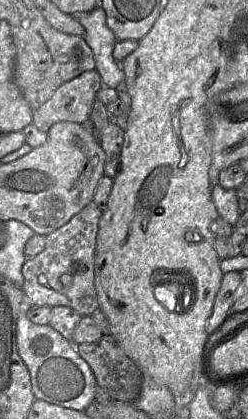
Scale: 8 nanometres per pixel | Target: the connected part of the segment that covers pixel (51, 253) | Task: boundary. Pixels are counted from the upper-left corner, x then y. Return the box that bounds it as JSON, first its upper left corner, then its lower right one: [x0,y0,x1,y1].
[22,202,102,317]

